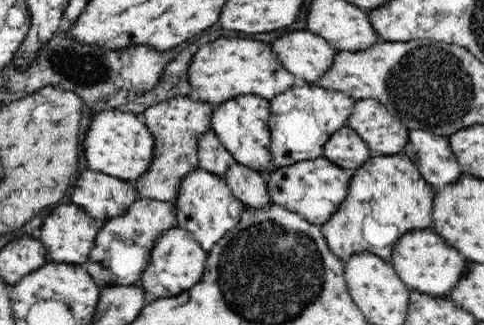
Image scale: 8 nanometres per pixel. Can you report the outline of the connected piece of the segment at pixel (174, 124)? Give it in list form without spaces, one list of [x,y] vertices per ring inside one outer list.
[[[176,95],[173,99],[149,107],[145,115],[141,115],[147,124],[147,129],[151,130],[155,149],[147,171],[133,181],[139,198],[160,202],[176,201],[183,177],[187,177],[187,174],[199,165],[197,143],[201,135],[211,130],[214,108],[213,104],[191,99],[190,95]]]

